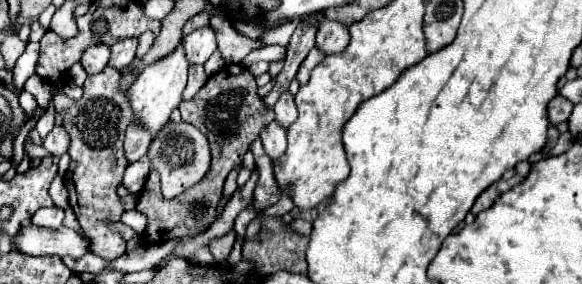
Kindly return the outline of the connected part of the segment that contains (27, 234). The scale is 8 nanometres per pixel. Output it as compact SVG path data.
M40 226L20 228L16 238L16 248L30 256L70 256L80 258L90 252L90 242L72 228L52 230Z

